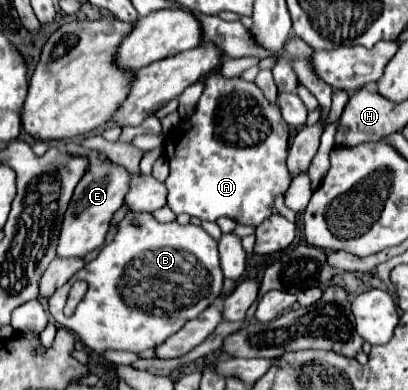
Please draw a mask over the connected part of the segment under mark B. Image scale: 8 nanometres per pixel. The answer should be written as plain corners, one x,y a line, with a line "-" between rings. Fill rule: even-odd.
129,211
125,219
119,223
115,239
101,249
99,257
87,263
49,297
49,313
61,327
75,333
79,341
97,355
103,355
109,349
141,353
145,349
161,345
167,337
177,333
189,319
195,319
205,307
209,307
221,295
221,285
223,275
219,269
217,241
209,239
209,235
201,227
195,227
191,223
183,227
177,221
157,223
151,213
-
77,279
85,279
89,283
89,291
77,305
75,313
71,317
65,317
63,307
69,289

